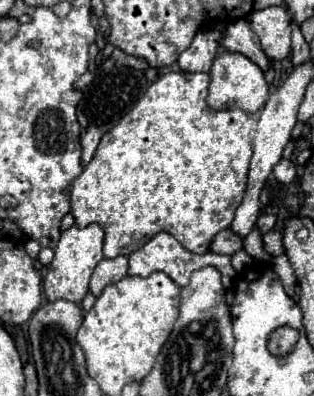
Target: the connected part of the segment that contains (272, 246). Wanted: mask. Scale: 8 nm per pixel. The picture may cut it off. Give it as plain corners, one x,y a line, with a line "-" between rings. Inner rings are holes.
270,231
264,235
264,249
272,255
282,255
284,253
284,243
282,243
282,231

